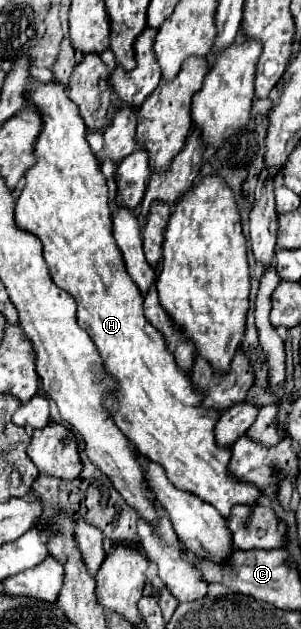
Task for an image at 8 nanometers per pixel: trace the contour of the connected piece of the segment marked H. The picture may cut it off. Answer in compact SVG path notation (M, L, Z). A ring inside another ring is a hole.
M36 79L32 81L34 89L28 93L30 105L36 105L42 113L44 129L36 141L36 165L26 173L26 187L22 189L16 201L16 225L24 231L30 231L40 237L44 245L44 261L50 269L52 281L70 293L78 305L78 325L90 335L94 345L98 347L100 357L104 359L106 371L116 377L120 383L120 391L108 399L108 409L122 429L130 443L142 453L142 465L150 471L150 489L168 511L168 517L178 533L178 539L186 545L188 551L198 555L200 559L212 561L222 565L234 553L232 533L226 525L230 511L234 505L248 505L254 507L262 497L262 491L246 481L238 481L228 471L228 463L232 457L232 447L218 447L214 439L214 427L220 419L220 413L214 409L202 407L202 393L194 389L188 373L178 367L174 355L170 355L166 339L162 331L158 331L146 317L144 317L144 297L140 289L134 285L130 275L126 273L122 253L112 237L112 217L108 219L108 185L106 177L100 171L100 163L96 155L90 151L86 143L86 125L78 115L78 107L70 101L66 89L60 83L40 85Z

